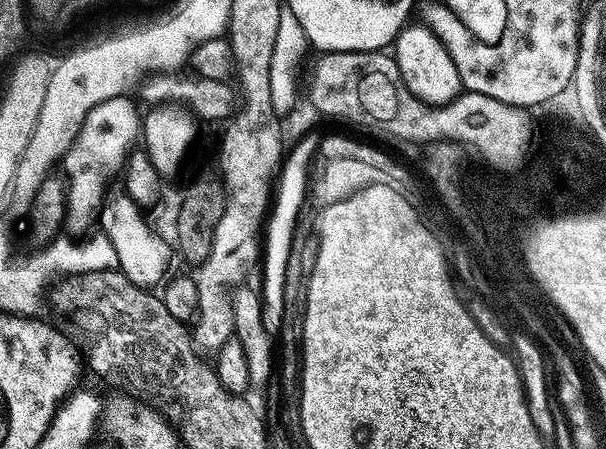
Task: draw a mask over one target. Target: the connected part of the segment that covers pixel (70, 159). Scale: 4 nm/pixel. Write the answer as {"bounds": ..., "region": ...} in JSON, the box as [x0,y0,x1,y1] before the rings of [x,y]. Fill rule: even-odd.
{"bounds":[62,95,142,177],"region":[[[121,95],[106,99],[98,103],[98,107],[90,111],[90,115],[86,115],[74,143],[62,158],[62,165],[92,165],[92,177],[96,177],[96,173],[116,175],[116,172],[121,172],[130,148],[142,133],[141,110],[136,110],[126,97]]]}

